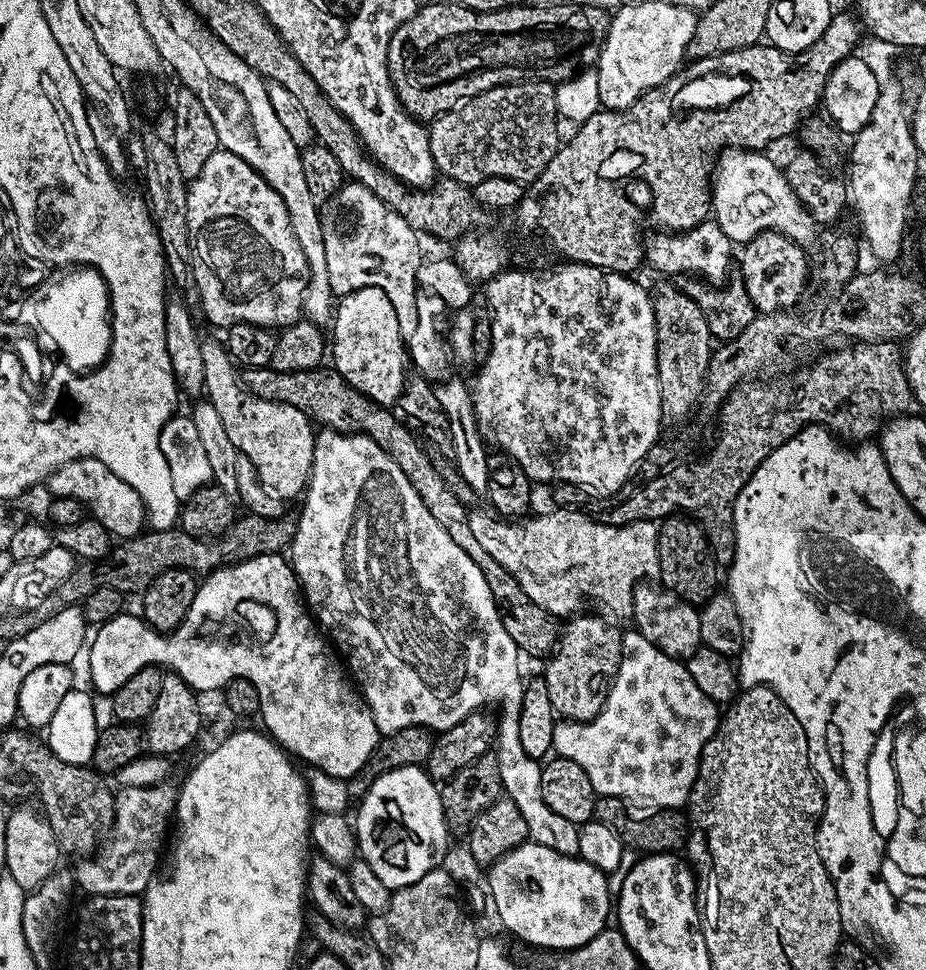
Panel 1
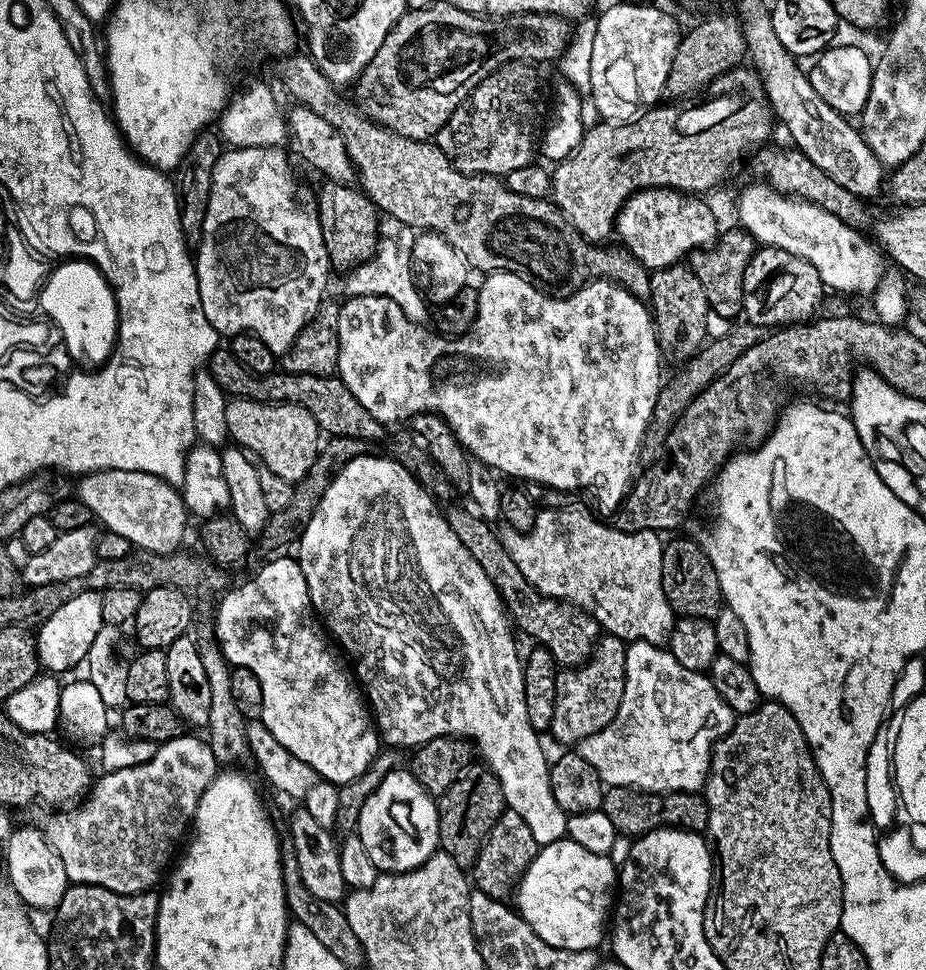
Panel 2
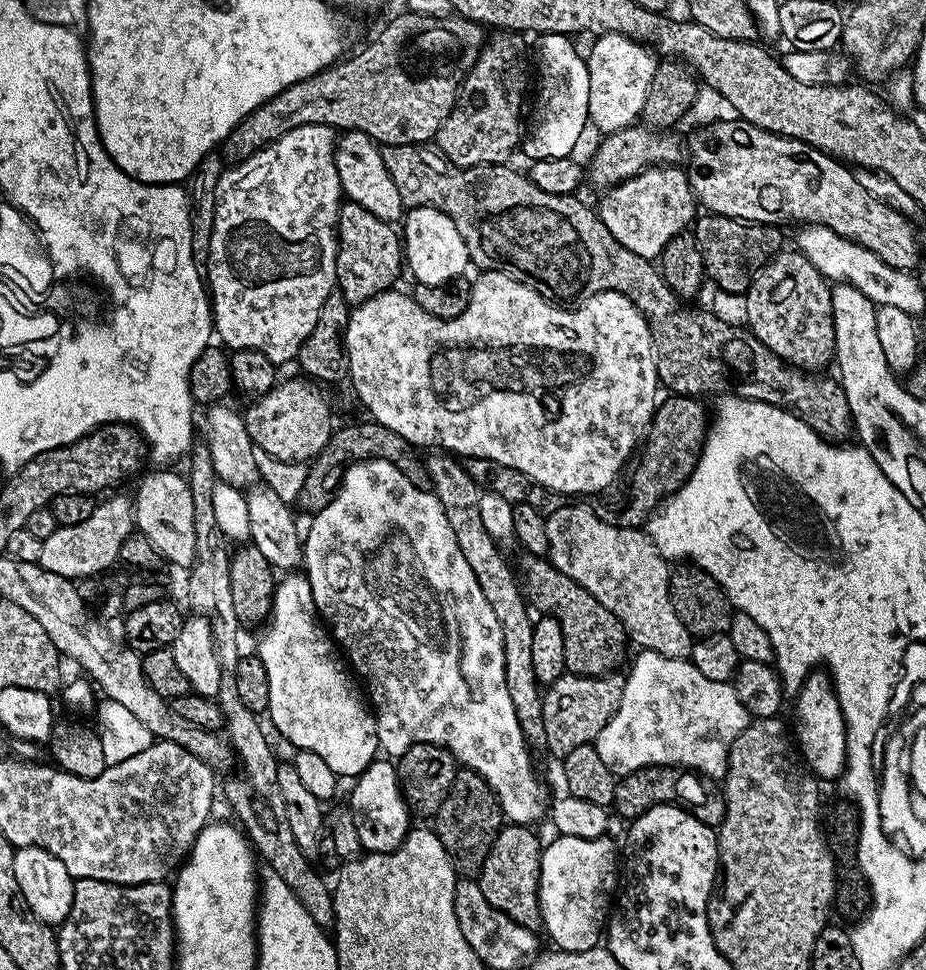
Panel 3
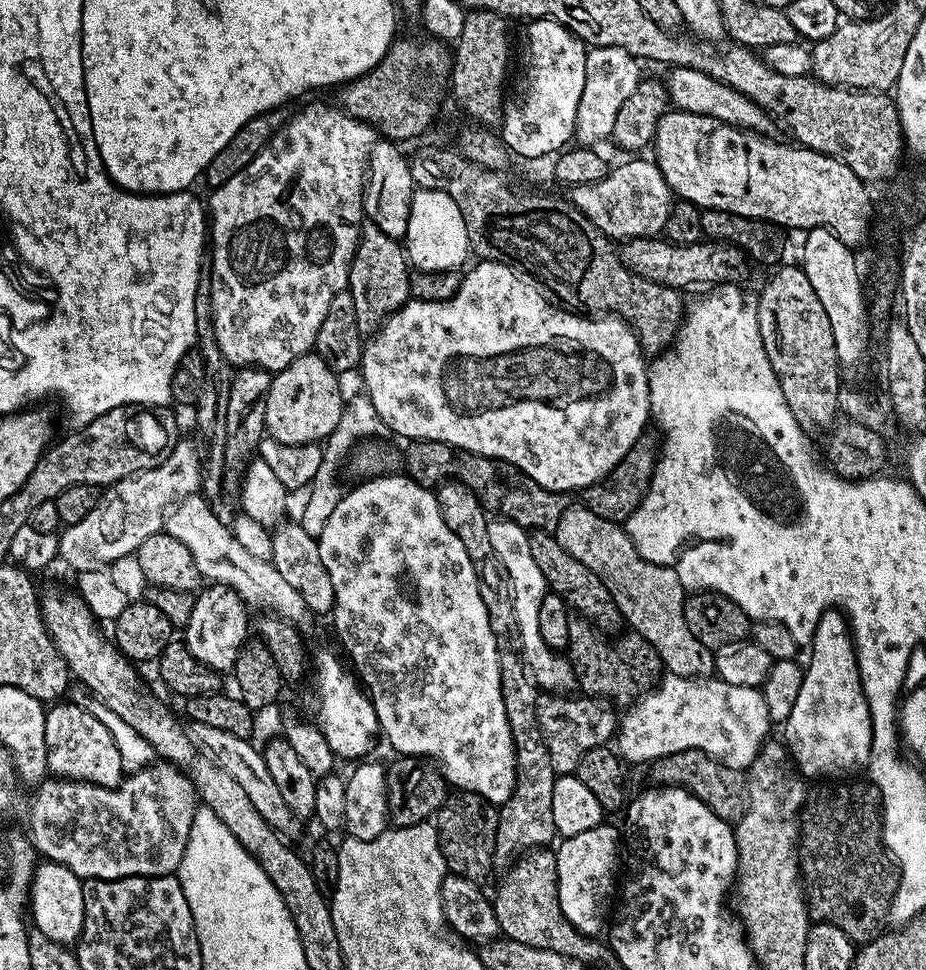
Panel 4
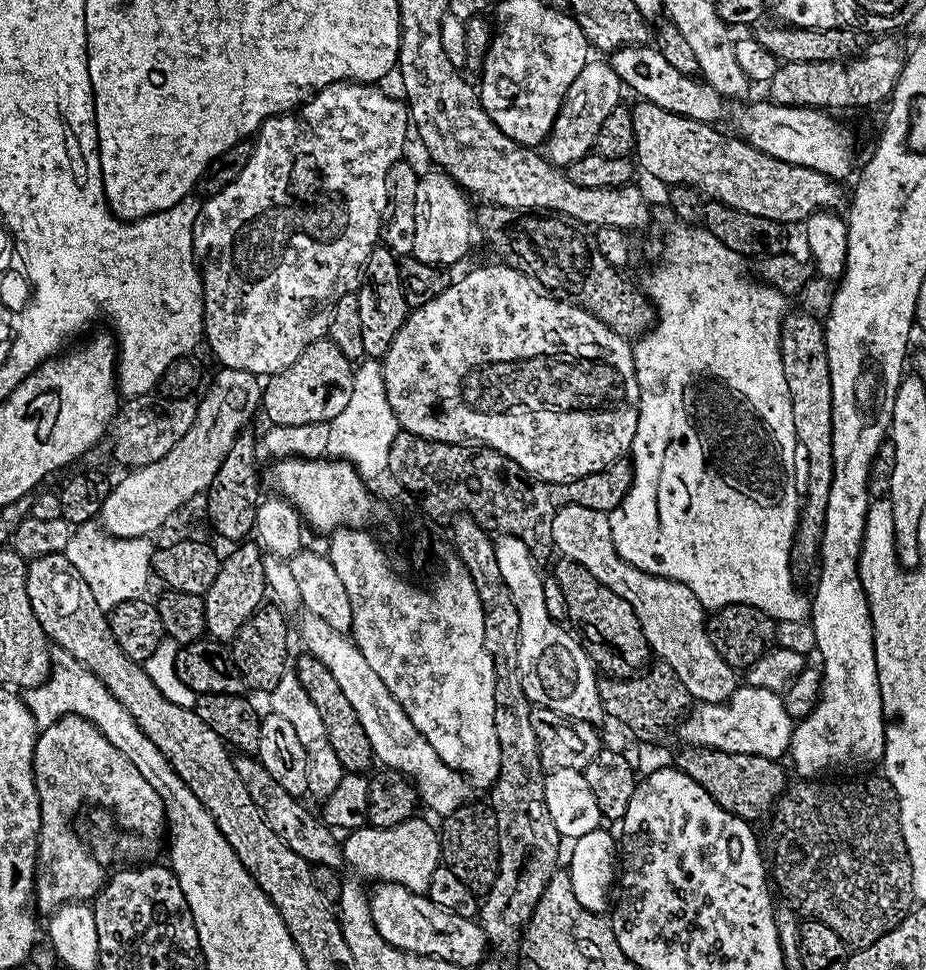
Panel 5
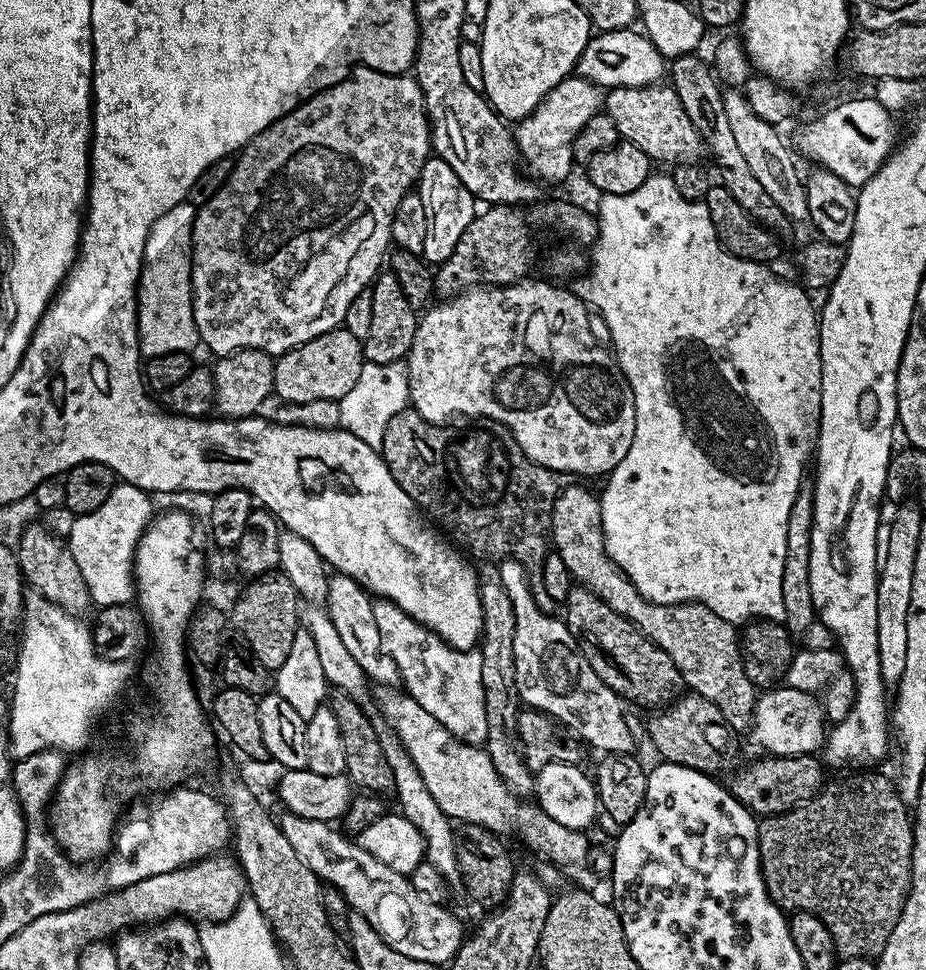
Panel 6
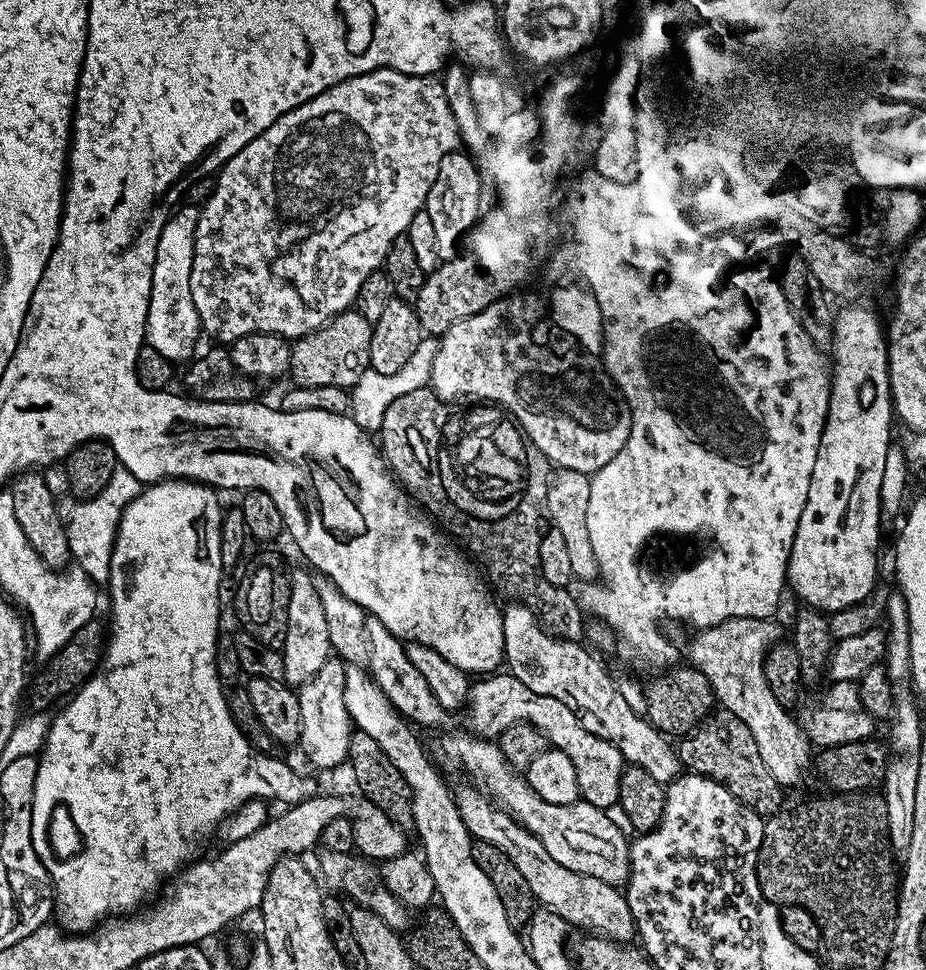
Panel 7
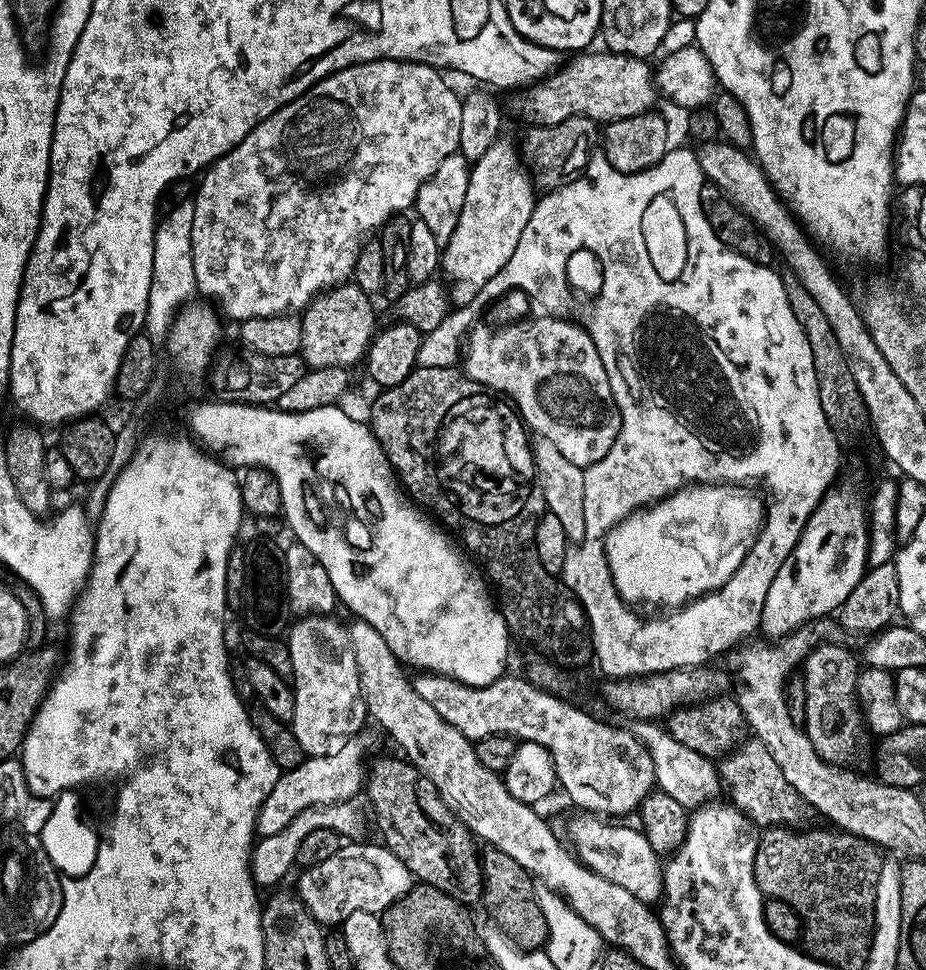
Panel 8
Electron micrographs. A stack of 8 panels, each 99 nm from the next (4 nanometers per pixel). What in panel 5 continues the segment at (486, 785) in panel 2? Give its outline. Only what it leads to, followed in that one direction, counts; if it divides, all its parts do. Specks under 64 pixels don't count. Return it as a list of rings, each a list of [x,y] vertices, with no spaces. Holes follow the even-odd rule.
[[[469,802],[443,817],[439,825],[440,855],[443,867],[454,870],[461,882],[466,882],[470,891],[487,894],[494,886],[494,878],[498,874],[498,830],[496,816],[491,807],[484,808],[477,802]]]

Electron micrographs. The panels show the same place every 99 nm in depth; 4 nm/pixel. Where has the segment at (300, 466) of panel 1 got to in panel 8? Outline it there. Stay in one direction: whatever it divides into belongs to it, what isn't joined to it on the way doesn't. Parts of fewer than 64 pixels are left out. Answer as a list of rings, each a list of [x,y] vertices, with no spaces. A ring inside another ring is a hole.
[[[355,282],[337,284],[321,292],[299,317],[302,326],[302,342],[298,355],[309,369],[346,368],[351,369],[365,359],[368,346],[377,331],[376,312],[372,309],[373,297],[368,296]]]

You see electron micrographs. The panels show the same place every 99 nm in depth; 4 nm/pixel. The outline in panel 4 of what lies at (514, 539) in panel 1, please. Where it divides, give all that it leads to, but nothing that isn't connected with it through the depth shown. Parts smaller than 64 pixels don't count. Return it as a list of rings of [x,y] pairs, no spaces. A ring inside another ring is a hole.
[[[583,506],[565,507],[554,535],[568,553],[582,562],[582,566],[590,566],[590,570],[594,570],[594,574],[608,584],[627,627],[642,634],[642,638],[658,650],[661,665],[671,675],[697,678],[713,675],[713,649],[707,648],[698,638],[694,638],[694,634],[690,634],[684,617],[686,589],[672,568],[646,562],[646,558],[638,554],[627,531],[615,519],[598,518],[598,514],[590,514],[590,510]]]

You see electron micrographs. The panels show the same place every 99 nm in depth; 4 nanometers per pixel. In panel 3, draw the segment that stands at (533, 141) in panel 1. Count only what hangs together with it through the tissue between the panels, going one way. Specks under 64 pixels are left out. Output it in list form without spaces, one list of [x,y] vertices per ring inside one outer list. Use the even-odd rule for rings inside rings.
[[[493,31],[471,68],[463,73],[456,105],[450,110],[446,122],[442,122],[434,141],[440,155],[445,156],[449,164],[458,168],[508,164],[512,151],[521,147],[520,111],[524,108],[524,91],[528,88],[528,60],[524,57],[523,39],[525,37],[519,32]]]

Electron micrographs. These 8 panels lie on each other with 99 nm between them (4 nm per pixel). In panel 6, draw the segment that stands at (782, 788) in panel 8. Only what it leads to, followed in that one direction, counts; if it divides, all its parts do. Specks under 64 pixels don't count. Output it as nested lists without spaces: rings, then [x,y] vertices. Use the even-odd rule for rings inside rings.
[[[695,694],[685,695],[653,716],[656,717],[649,722],[648,732],[652,735],[653,746],[664,755],[661,757],[667,763],[681,764],[709,774],[728,774],[737,767],[733,729],[718,719],[716,709],[709,706],[706,698]]]

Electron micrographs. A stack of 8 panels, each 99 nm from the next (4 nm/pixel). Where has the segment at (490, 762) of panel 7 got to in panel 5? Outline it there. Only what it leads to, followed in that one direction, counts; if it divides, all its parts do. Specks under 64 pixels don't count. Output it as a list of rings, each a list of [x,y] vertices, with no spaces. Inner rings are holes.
[[[304,614],[300,620],[300,640],[305,644],[307,655],[318,658],[322,666],[334,674],[342,694],[354,706],[354,714],[358,714],[358,722],[362,722],[362,730],[366,730],[366,738],[370,738],[372,755],[377,761],[381,760],[384,768],[393,768],[401,772],[416,785],[418,800],[432,812],[437,812],[440,818],[449,816],[454,810],[469,803],[473,799],[474,789],[466,777],[458,770],[446,766],[442,758],[426,742],[426,738],[410,722],[406,710],[392,697],[390,690],[386,690],[386,682],[374,674],[370,662],[362,658],[355,639],[351,635],[334,630],[330,622],[311,614]]]

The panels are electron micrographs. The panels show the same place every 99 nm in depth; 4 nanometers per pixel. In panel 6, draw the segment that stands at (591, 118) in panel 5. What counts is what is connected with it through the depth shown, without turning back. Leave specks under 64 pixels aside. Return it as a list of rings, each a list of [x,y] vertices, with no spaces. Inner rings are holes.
[[[575,74],[558,82],[558,86],[554,86],[554,90],[550,90],[550,94],[546,94],[546,98],[535,110],[515,125],[516,151],[522,157],[523,167],[542,182],[549,180],[550,183],[556,184],[559,180],[566,179],[571,174],[572,168],[574,169],[574,142],[578,138],[582,126],[586,126],[586,122],[590,122],[590,118],[594,118],[601,111],[604,97],[605,93],[599,85]]]

